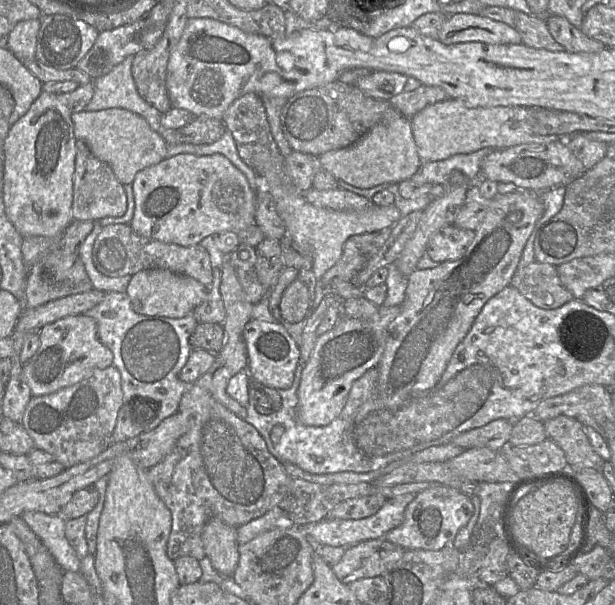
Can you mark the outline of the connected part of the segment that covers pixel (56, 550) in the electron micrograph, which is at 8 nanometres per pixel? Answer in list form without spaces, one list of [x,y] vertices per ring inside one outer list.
[[[28,511],[22,519],[46,546],[63,572],[79,572],[81,560],[65,536],[66,521],[60,515]]]

